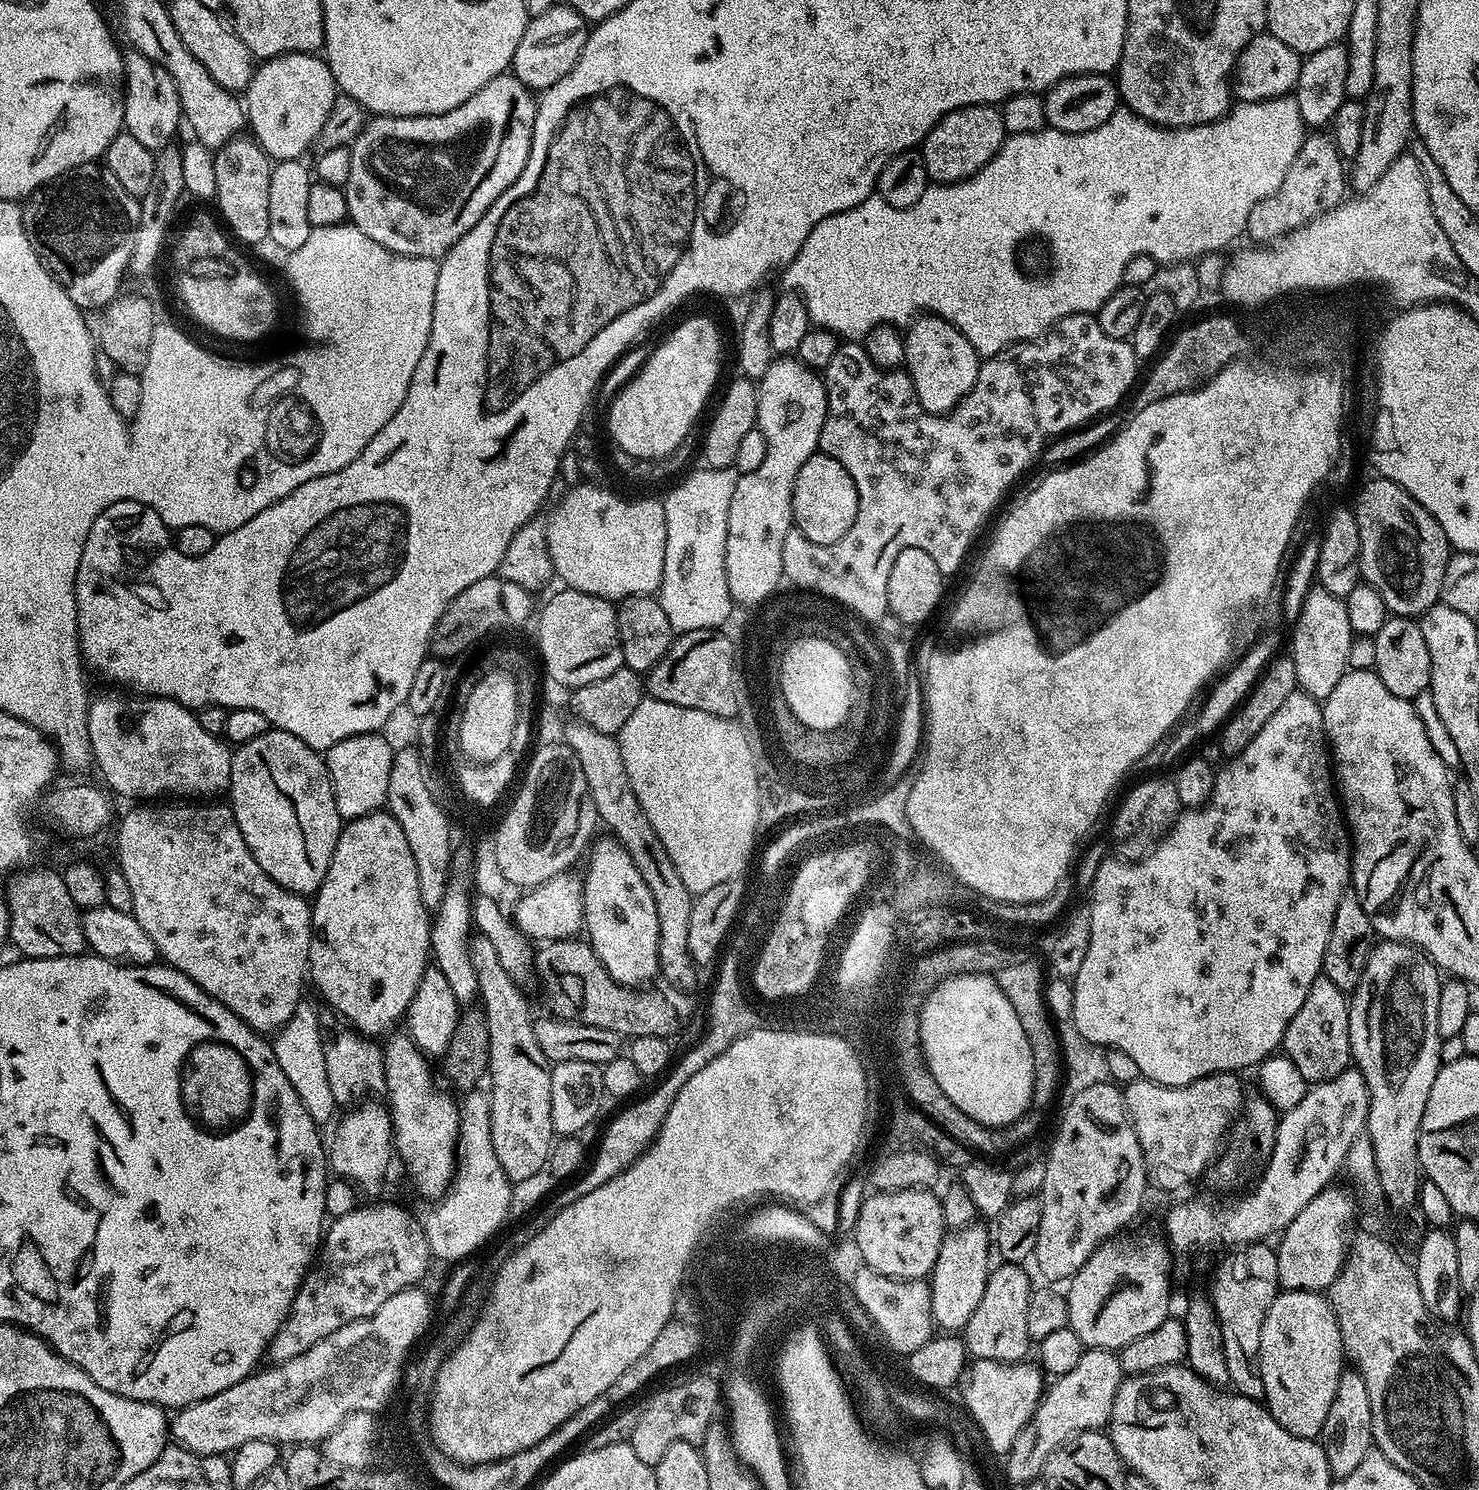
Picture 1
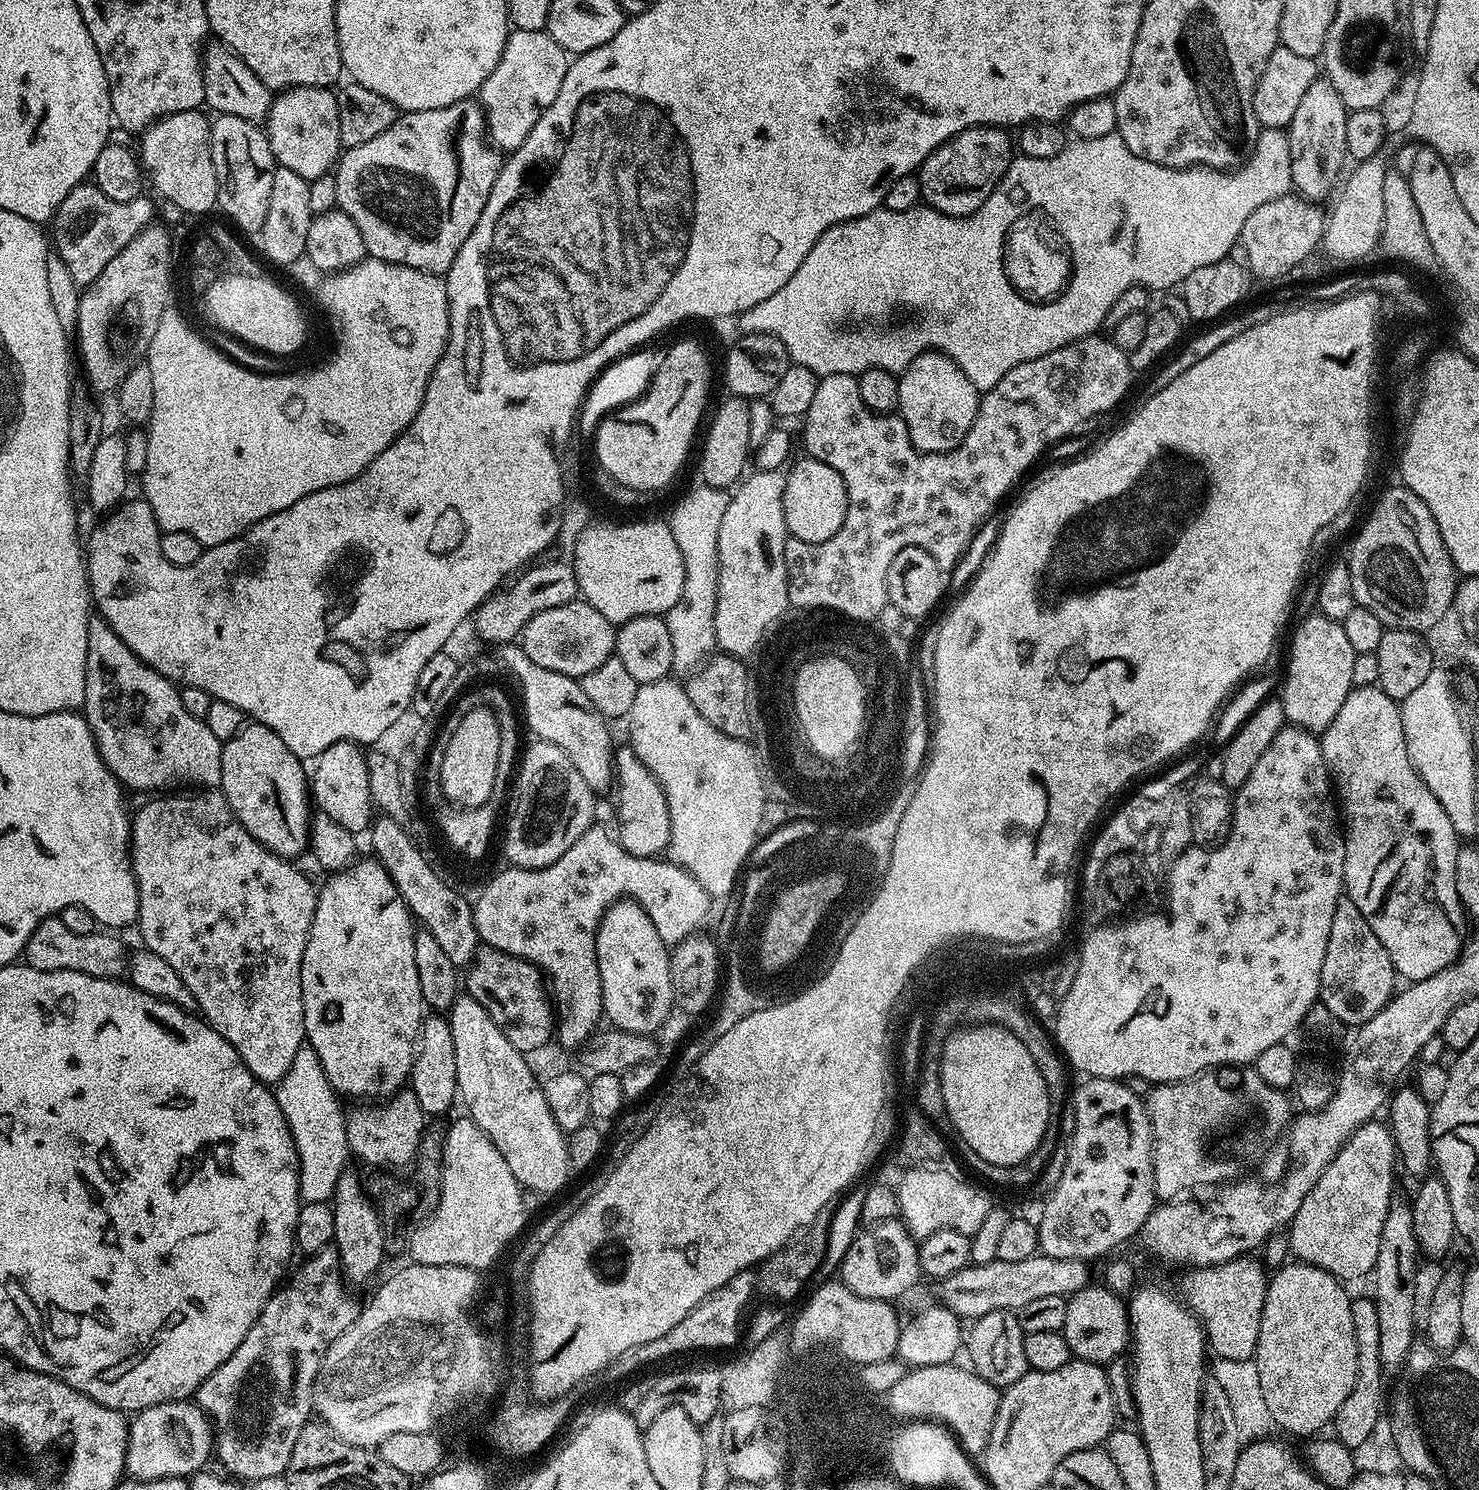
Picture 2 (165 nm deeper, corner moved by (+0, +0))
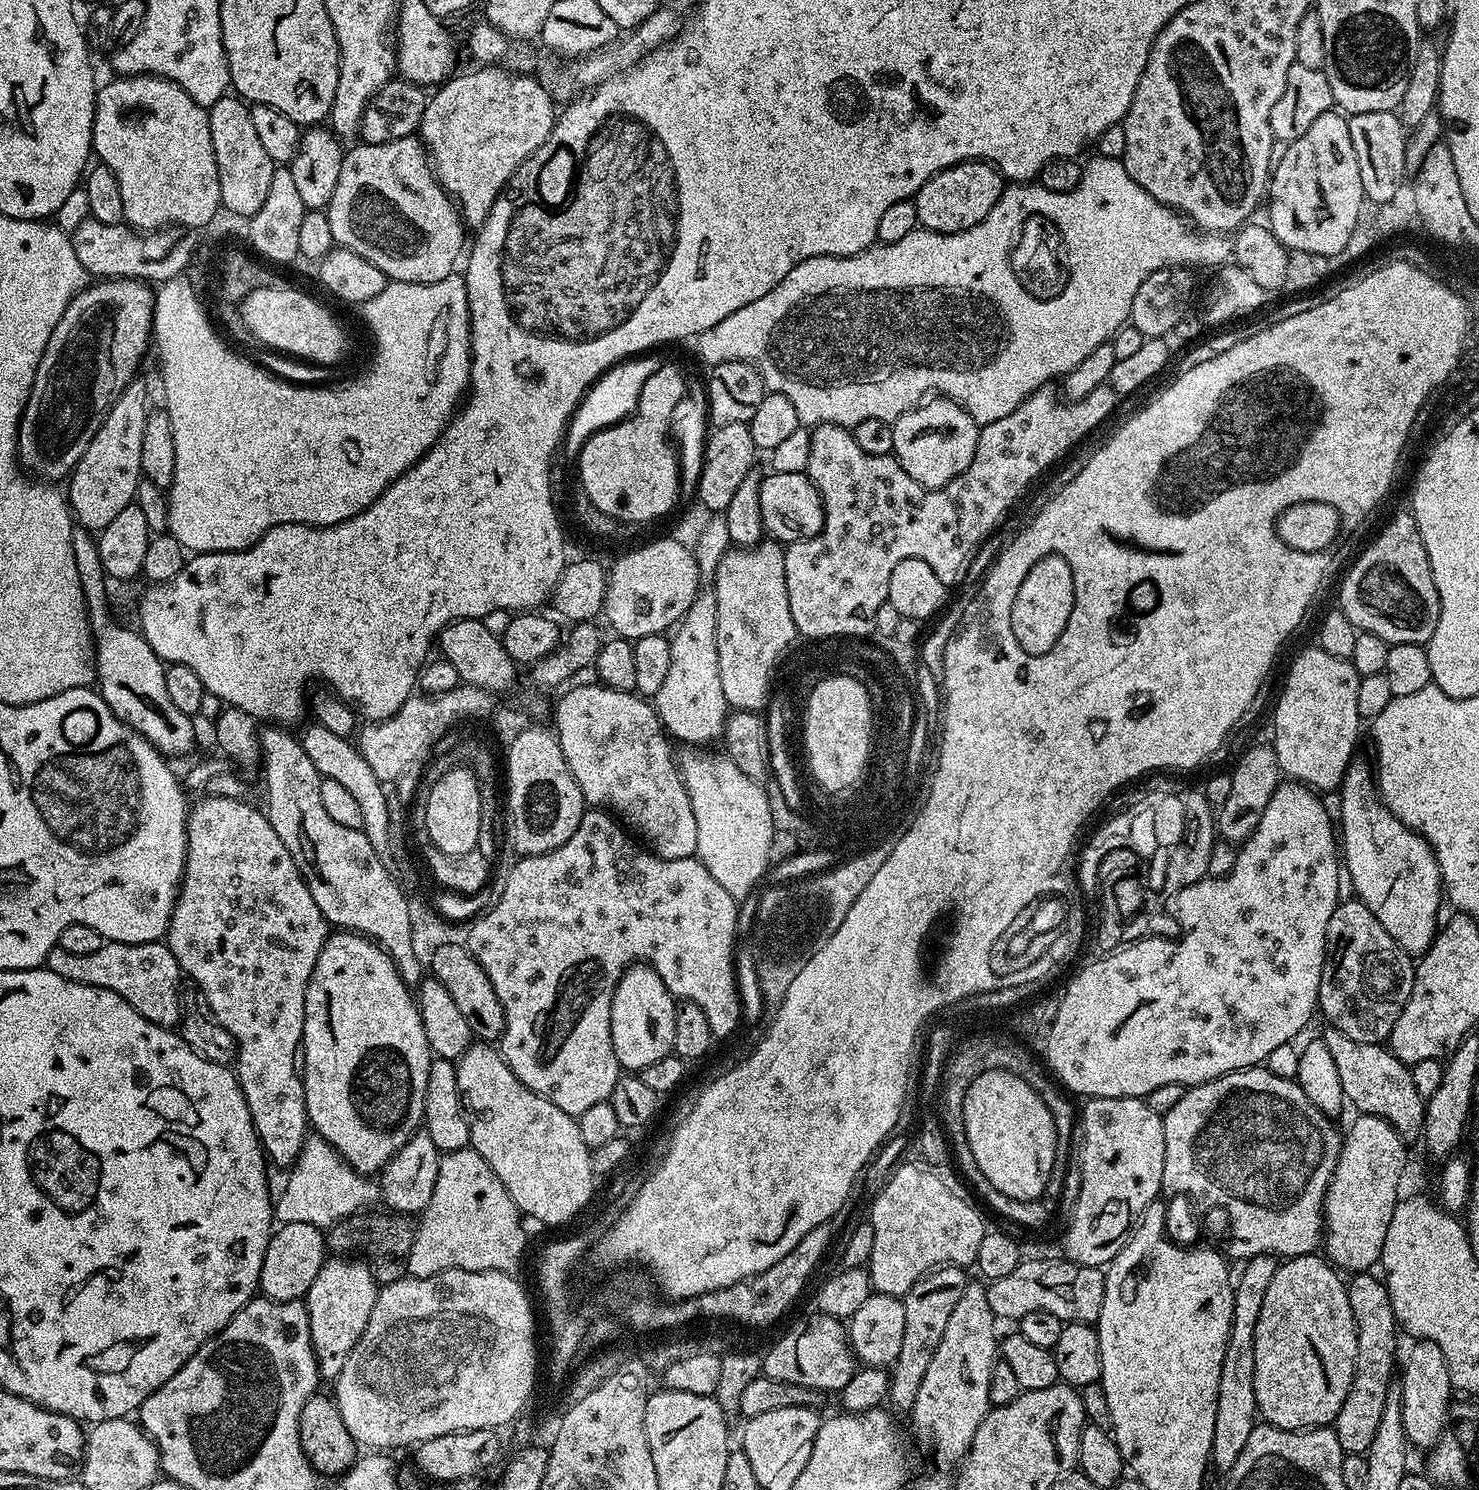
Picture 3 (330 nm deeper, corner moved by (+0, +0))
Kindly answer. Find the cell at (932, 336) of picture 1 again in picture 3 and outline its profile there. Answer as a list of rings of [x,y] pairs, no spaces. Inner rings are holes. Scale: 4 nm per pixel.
[[[928,398],[892,424],[892,450],[902,470],[906,470],[914,482],[924,488],[941,488],[946,486],[946,482],[958,478],[966,466],[970,466],[980,430],[981,425],[970,418],[962,405],[947,398]]]

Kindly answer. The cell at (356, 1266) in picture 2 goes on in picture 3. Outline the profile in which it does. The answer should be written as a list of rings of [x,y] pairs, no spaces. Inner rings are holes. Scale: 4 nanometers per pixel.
[[[344,1254],[325,1259],[322,1270],[318,1270],[314,1282],[310,1282],[306,1297],[310,1338],[314,1346],[316,1365],[325,1381],[335,1381],[336,1375],[342,1370],[342,1362],[346,1362],[358,1338],[362,1338],[362,1330],[366,1330],[370,1322],[370,1310],[374,1310],[377,1291],[376,1279],[372,1277],[367,1263],[363,1259],[349,1258]]]

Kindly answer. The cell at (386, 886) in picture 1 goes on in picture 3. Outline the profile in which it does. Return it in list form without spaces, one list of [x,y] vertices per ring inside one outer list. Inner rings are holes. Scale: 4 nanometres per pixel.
[[[336,930],[329,935],[328,940],[322,946],[318,954],[318,962],[314,962],[314,970],[310,974],[310,982],[306,990],[306,1006],[304,1007],[304,1039],[302,1051],[304,1054],[304,1097],[306,1098],[306,1110],[308,1111],[309,1125],[314,1129],[315,1135],[323,1138],[342,1159],[347,1160],[354,1171],[361,1174],[376,1174],[388,1163],[388,1159],[402,1146],[406,1146],[408,1140],[417,1135],[424,1118],[424,1103],[426,1102],[426,1078],[430,1074],[430,1066],[433,1062],[432,1047],[426,1042],[426,1030],[422,1026],[420,1017],[420,1005],[417,997],[410,993],[409,985],[400,977],[400,971],[392,960],[392,955],[381,948],[376,941],[369,936],[362,936],[358,932]]]

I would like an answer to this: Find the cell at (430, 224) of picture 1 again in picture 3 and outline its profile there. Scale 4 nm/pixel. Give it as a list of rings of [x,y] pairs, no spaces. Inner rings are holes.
[[[413,134],[385,144],[360,142],[357,145],[357,148],[349,147],[344,153],[338,186],[334,186],[334,198],[330,198],[326,209],[333,245],[362,254],[362,258],[366,258],[366,262],[374,262],[389,281],[429,284],[442,282],[442,278],[453,275],[457,271],[456,259],[460,251],[461,256],[465,251],[466,225],[456,201],[436,179],[423,140]]]

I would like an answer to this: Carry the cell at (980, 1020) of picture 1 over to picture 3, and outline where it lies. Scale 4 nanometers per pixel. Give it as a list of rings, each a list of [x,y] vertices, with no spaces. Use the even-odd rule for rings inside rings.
[[[1006,1068],[978,1074],[964,1095],[964,1125],[970,1154],[994,1190],[1015,1200],[1038,1200],[1047,1193],[1056,1161],[1056,1127],[1046,1102],[1021,1076]]]

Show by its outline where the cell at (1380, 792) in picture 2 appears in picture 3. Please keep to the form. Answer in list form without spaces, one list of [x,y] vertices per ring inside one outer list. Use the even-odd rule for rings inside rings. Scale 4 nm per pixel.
[[[1362,760],[1359,762],[1353,762],[1348,765],[1346,774],[1344,775],[1344,781],[1340,783],[1339,793],[1344,793],[1344,828],[1342,824],[1342,864],[1346,869],[1346,876],[1352,879],[1353,893],[1358,894],[1358,899],[1368,907],[1370,914],[1374,914],[1378,918],[1378,922],[1384,924],[1386,934],[1390,934],[1390,938],[1394,938],[1394,942],[1398,942],[1398,946],[1404,952],[1409,954],[1420,954],[1432,944],[1433,938],[1436,936],[1437,929],[1432,928],[1432,919],[1439,921],[1440,916],[1440,900],[1442,904],[1442,885],[1440,883],[1440,867],[1436,861],[1436,856],[1432,853],[1432,848],[1428,844],[1428,839],[1425,836],[1417,834],[1412,828],[1405,828],[1401,825],[1400,821],[1396,819],[1396,815],[1393,812],[1388,811],[1388,807],[1384,804],[1384,801],[1378,798],[1377,786],[1375,779],[1370,778],[1370,764]]]

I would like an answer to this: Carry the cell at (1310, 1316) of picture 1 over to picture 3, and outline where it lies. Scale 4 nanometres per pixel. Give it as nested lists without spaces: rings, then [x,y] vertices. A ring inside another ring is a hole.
[[[1323,1255],[1294,1256],[1285,1259],[1277,1267],[1274,1279],[1266,1289],[1262,1311],[1258,1313],[1258,1326],[1254,1326],[1254,1398],[1256,1399],[1257,1413],[1274,1428],[1285,1428],[1291,1432],[1299,1432],[1331,1425],[1336,1419],[1338,1410],[1342,1410],[1342,1402],[1346,1402],[1346,1394],[1350,1390],[1350,1382],[1354,1378],[1354,1370],[1356,1369],[1358,1338],[1356,1337],[1354,1314],[1350,1310],[1348,1286],[1343,1279],[1340,1281],[1339,1275],[1341,1276],[1341,1273]]]

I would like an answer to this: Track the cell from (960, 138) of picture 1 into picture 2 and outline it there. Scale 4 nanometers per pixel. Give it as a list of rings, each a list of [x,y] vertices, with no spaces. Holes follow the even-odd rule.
[[[967,128],[937,146],[918,169],[923,203],[947,216],[968,216],[978,210],[1012,165],[1014,140],[1008,136],[1002,128]]]

